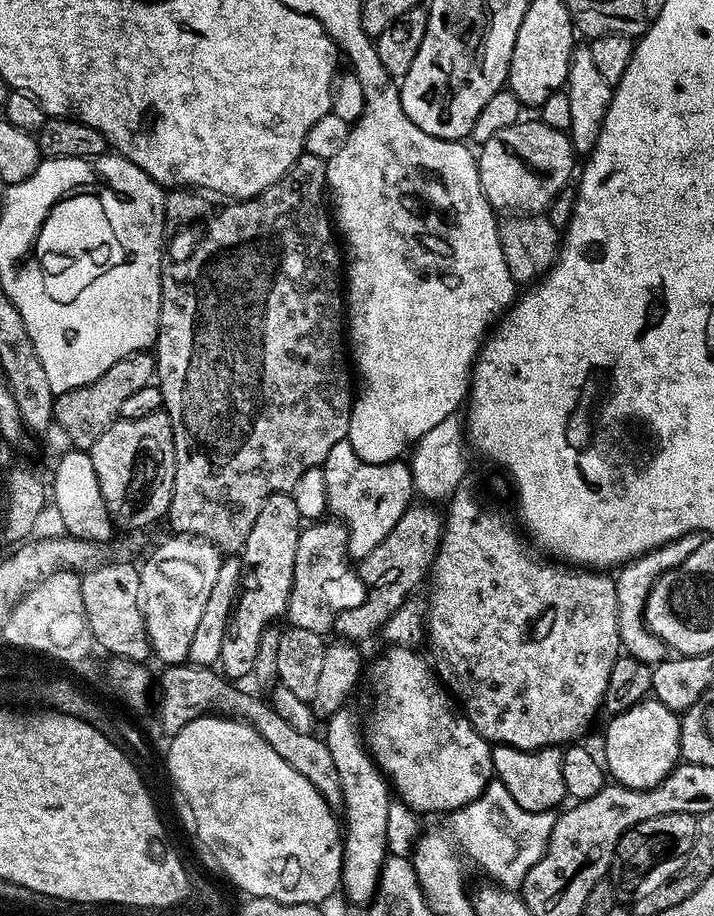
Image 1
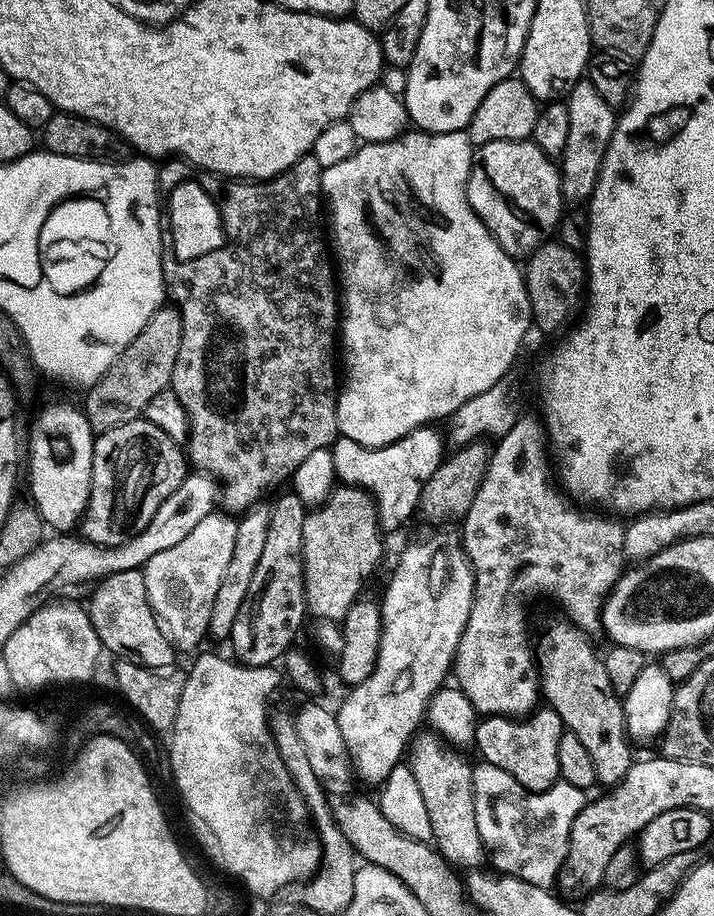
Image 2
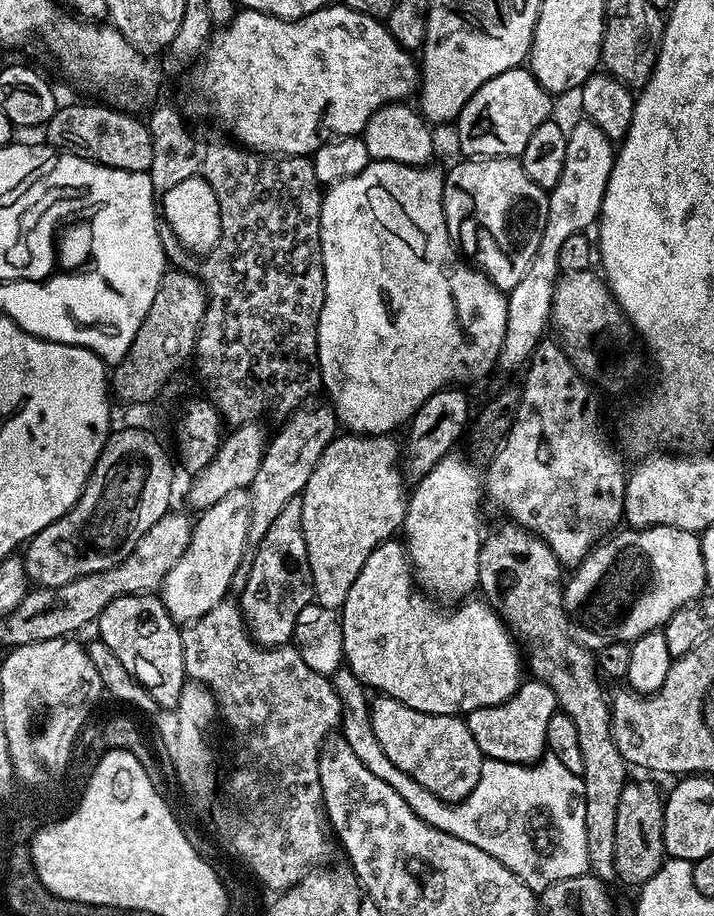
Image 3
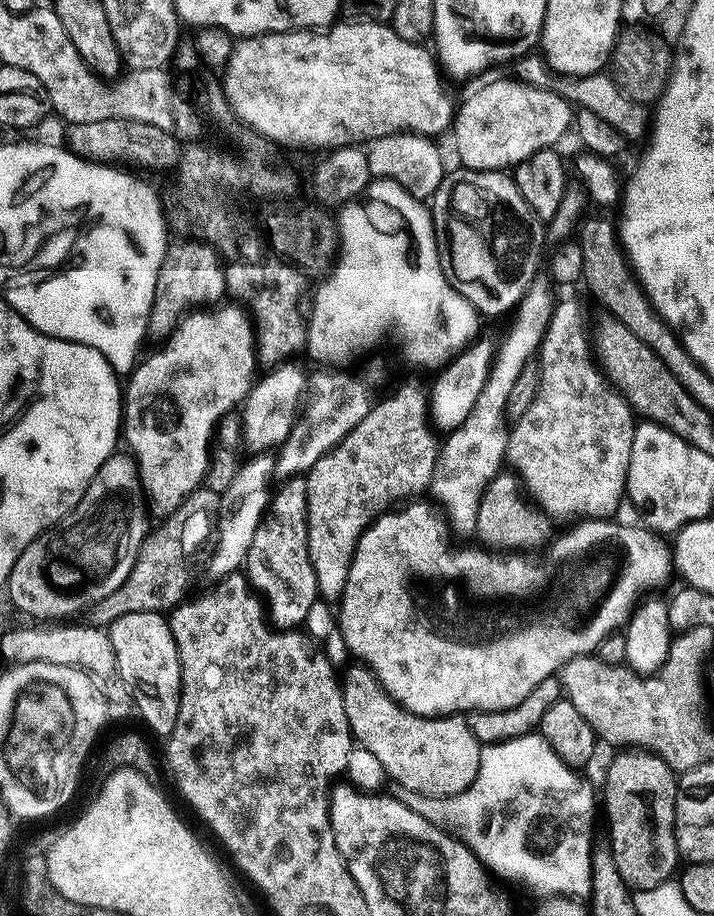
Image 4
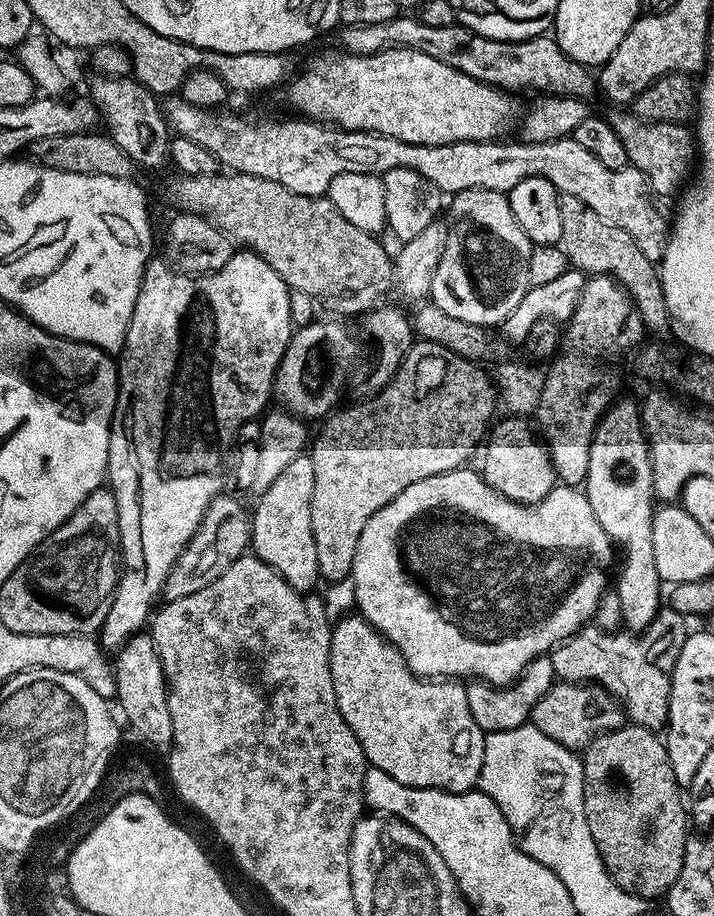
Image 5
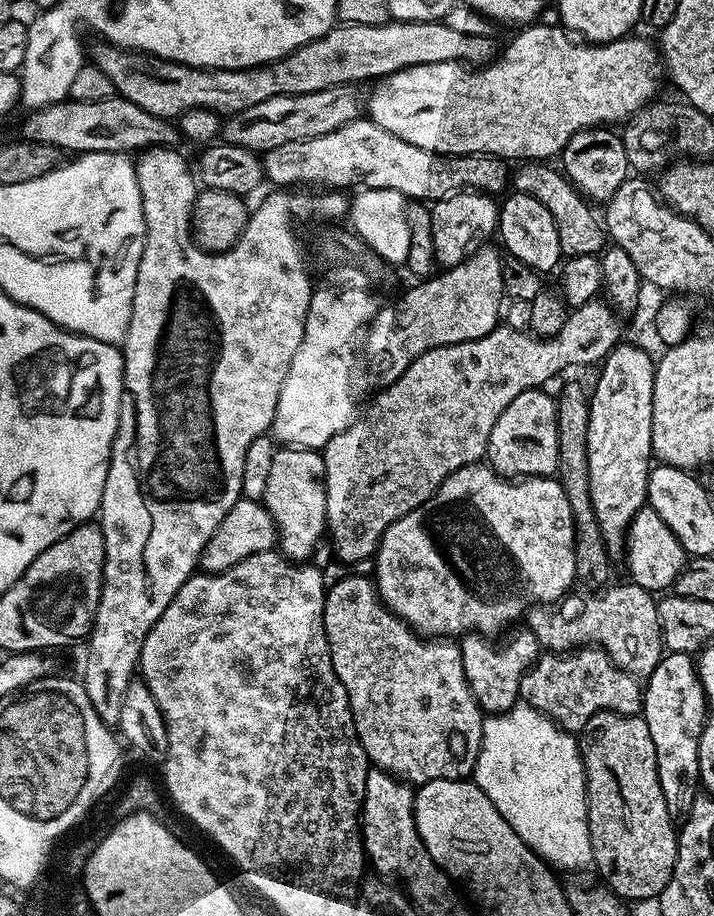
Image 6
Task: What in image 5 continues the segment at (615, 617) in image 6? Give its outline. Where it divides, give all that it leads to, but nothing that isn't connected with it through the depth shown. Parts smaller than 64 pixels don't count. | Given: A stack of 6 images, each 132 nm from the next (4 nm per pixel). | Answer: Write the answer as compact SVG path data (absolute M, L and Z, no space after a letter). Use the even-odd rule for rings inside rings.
M658 614L642 634L628 630L607 632L585 626L552 649L554 670L569 684L591 682L602 685L624 707L624 715L639 728L660 730L668 723L668 695L672 689L669 670L684 645L685 621L675 614Z

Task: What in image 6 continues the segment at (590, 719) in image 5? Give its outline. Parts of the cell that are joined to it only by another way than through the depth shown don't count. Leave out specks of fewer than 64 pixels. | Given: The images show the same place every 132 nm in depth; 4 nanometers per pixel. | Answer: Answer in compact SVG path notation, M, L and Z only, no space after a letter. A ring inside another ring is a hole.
M589 646L571 652L545 651L522 678L520 699L548 716L559 728L583 733L586 722L599 712L635 716L644 707L644 689L637 677L619 668L600 648Z

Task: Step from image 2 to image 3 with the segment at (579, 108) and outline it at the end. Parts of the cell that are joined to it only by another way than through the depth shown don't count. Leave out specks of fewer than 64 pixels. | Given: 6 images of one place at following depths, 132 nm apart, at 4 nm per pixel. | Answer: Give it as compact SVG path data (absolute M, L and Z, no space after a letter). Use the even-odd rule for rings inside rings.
M580 118L577 119L578 122L573 128L569 127L567 129L568 133L568 141L566 142L566 163L562 165L562 178L558 178L558 182L553 188L548 192L548 204L549 204L549 213L546 214L546 224L545 230L542 232L542 240L538 245L538 252L534 255L533 261L530 262L529 269L526 270L526 274L523 275L522 280L518 282L516 286L512 288L509 293L508 299L508 308L509 313L511 315L516 316L516 314L520 312L528 311L530 315L532 315L532 322L536 326L540 326L542 328L548 328L552 318L552 299L554 298L554 286L556 285L556 277L560 275L560 263L558 262L558 250L562 246L562 242L566 242L566 238L570 238L570 234L574 234L575 232L582 232L592 227L599 221L600 219L600 211L602 210L602 198L606 194L606 186L608 185L608 179L610 178L610 170L612 169L613 162L616 161L616 152L614 151L613 141L608 140L606 138L606 134L602 134L602 130L598 130L598 126L594 126L594 122L590 122L589 120Z

